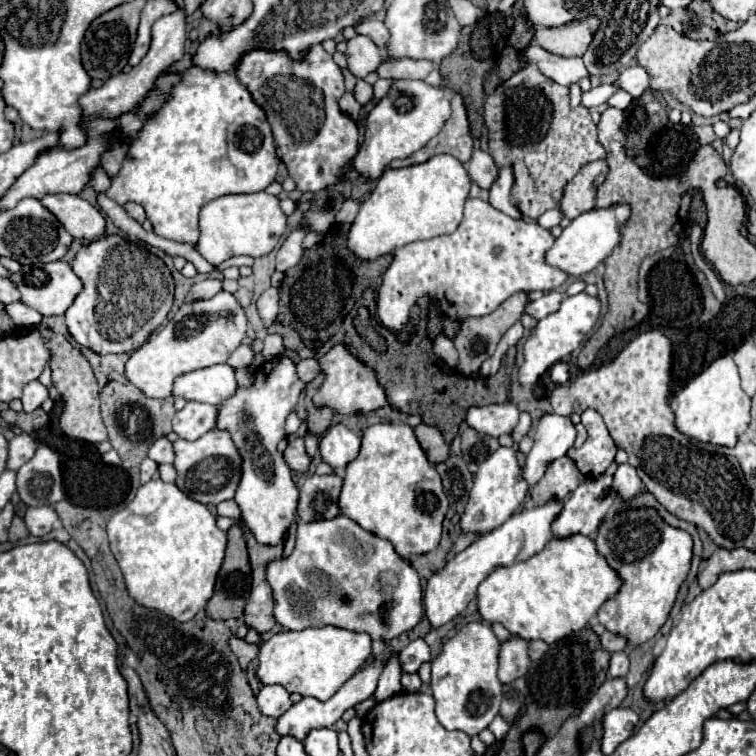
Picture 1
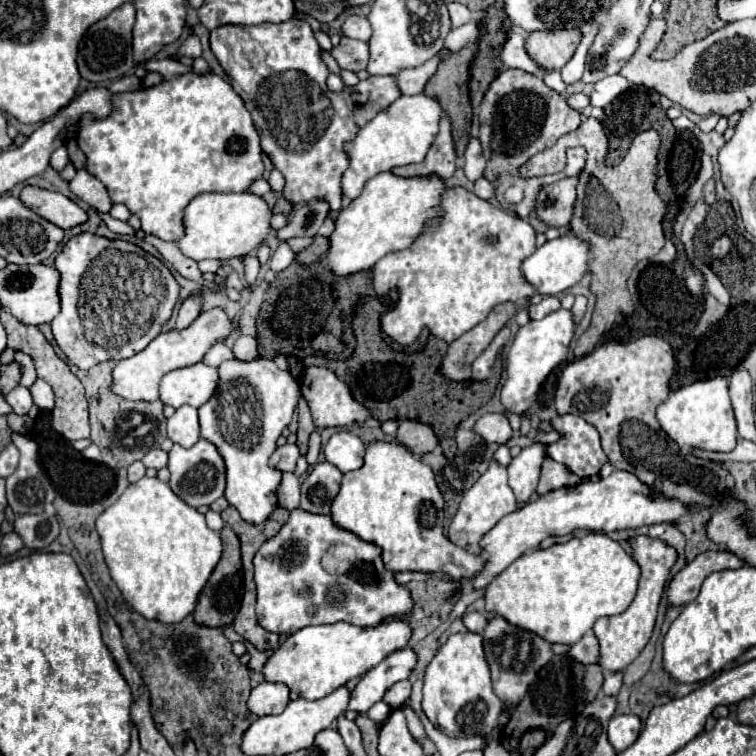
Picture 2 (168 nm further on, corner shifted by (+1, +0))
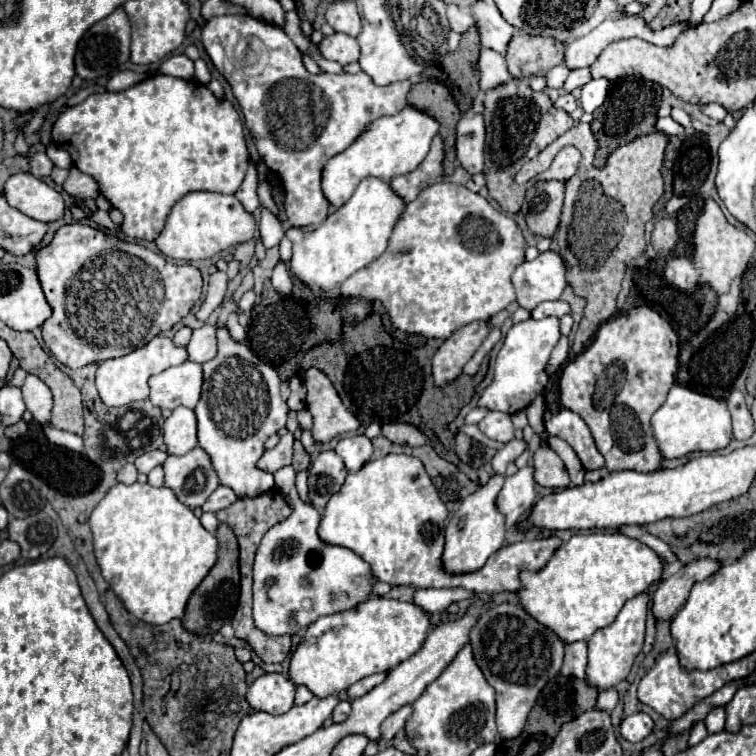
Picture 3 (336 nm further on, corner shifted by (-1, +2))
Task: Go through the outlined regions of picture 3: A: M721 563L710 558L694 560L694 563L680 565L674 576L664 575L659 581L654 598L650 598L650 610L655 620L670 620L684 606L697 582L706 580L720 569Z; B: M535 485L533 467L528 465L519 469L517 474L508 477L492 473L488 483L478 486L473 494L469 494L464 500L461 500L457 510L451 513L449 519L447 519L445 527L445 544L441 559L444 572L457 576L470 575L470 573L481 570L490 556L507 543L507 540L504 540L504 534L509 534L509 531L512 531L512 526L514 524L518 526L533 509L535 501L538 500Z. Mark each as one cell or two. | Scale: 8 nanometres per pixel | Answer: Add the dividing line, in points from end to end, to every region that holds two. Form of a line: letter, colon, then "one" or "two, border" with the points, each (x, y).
A: one
B: two, border (505, 477), (501, 488), (495, 496), (494, 503), (504, 520), (504, 525), (509, 530)

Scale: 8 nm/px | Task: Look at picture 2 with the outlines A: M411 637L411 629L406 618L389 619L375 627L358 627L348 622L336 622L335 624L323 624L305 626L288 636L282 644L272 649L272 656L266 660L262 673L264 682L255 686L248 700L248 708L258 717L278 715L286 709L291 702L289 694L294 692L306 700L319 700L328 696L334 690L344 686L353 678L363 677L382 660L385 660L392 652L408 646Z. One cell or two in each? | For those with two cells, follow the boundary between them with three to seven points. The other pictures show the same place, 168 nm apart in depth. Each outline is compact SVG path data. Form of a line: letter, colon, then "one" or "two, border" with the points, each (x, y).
A: two, border (265, 681), (283, 683), (290, 692)

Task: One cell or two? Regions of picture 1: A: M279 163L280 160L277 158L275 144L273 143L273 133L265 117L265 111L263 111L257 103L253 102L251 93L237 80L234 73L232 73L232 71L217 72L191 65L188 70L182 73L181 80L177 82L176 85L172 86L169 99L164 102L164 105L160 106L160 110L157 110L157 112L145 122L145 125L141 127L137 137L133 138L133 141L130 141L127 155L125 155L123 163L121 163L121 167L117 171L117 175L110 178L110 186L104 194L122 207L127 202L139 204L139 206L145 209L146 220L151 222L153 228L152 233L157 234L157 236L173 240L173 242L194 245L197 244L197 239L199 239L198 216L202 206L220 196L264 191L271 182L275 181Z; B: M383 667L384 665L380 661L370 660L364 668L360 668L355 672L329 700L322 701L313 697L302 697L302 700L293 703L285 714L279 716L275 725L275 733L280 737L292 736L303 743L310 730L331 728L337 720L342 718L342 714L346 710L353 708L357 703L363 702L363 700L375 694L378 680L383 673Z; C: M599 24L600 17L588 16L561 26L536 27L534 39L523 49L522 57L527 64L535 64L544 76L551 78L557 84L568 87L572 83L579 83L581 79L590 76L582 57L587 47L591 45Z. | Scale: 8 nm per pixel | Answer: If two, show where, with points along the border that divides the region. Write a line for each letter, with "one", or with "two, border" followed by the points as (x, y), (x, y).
A: one
B: one
C: two, border (533, 39), (544, 49), (557, 55), (581, 57)

